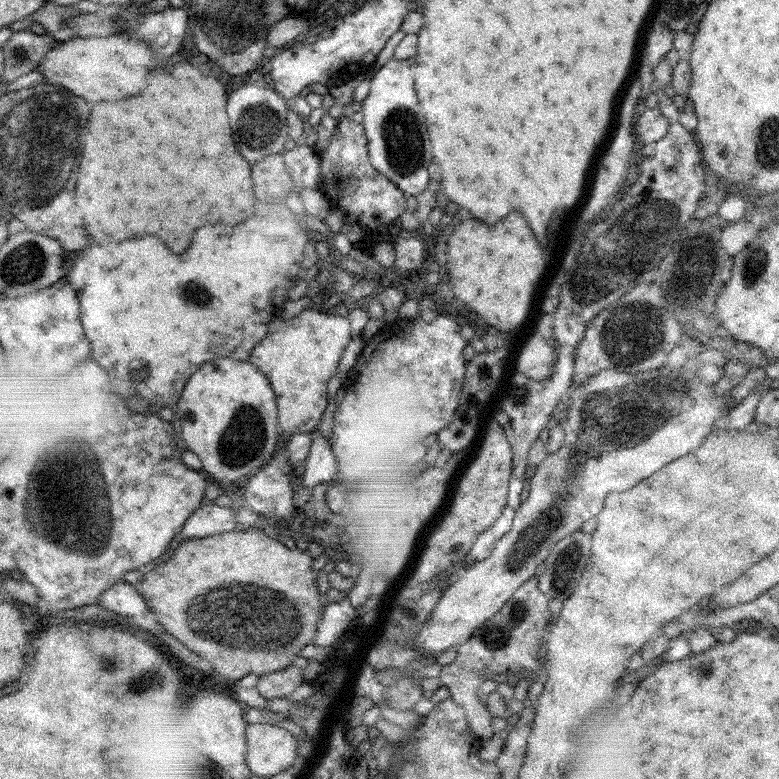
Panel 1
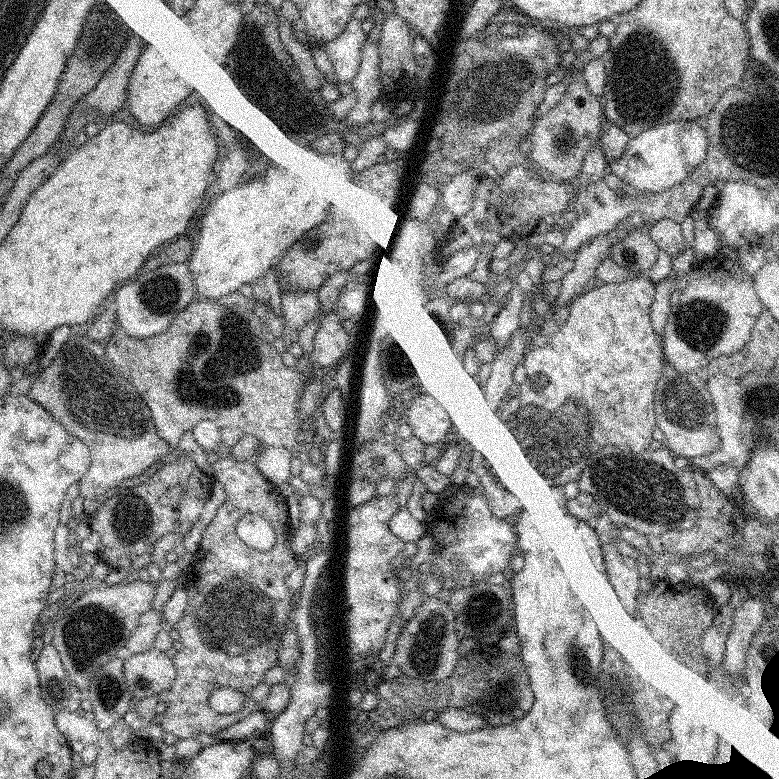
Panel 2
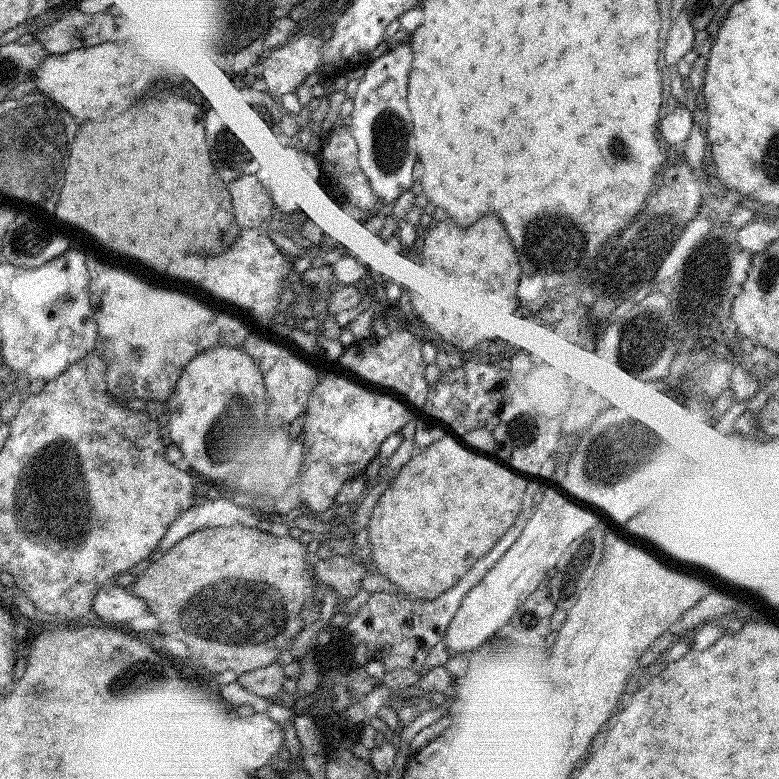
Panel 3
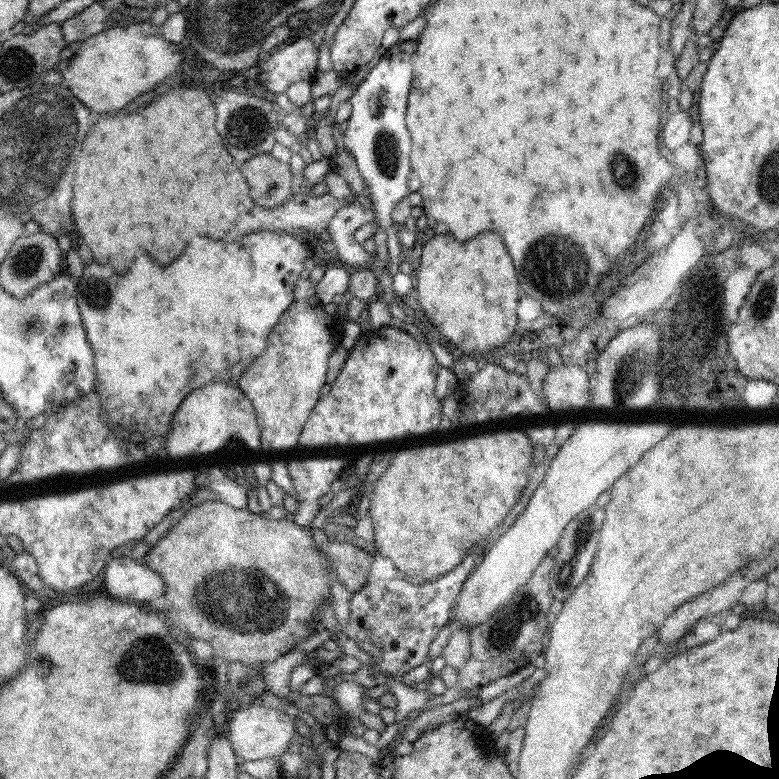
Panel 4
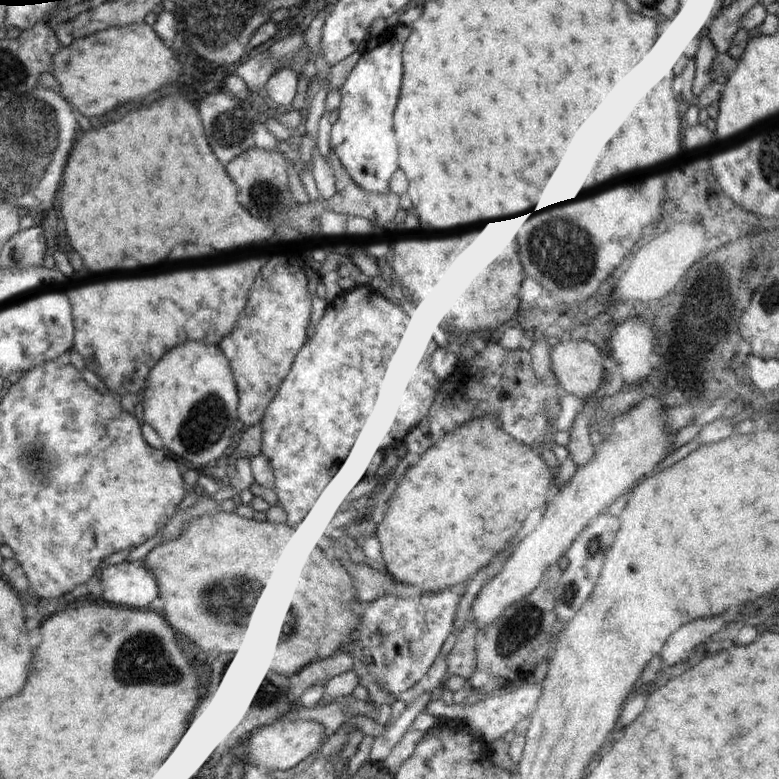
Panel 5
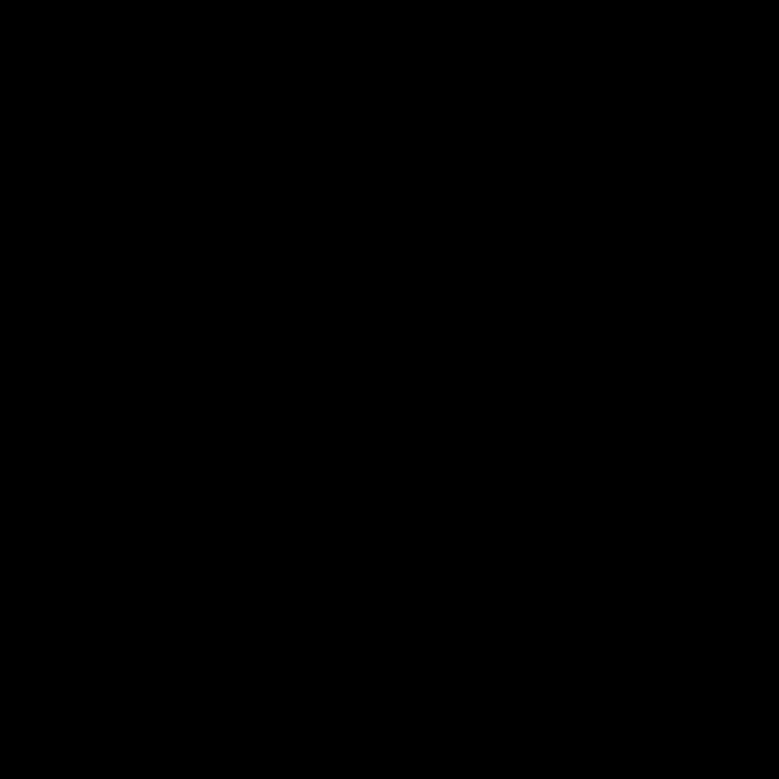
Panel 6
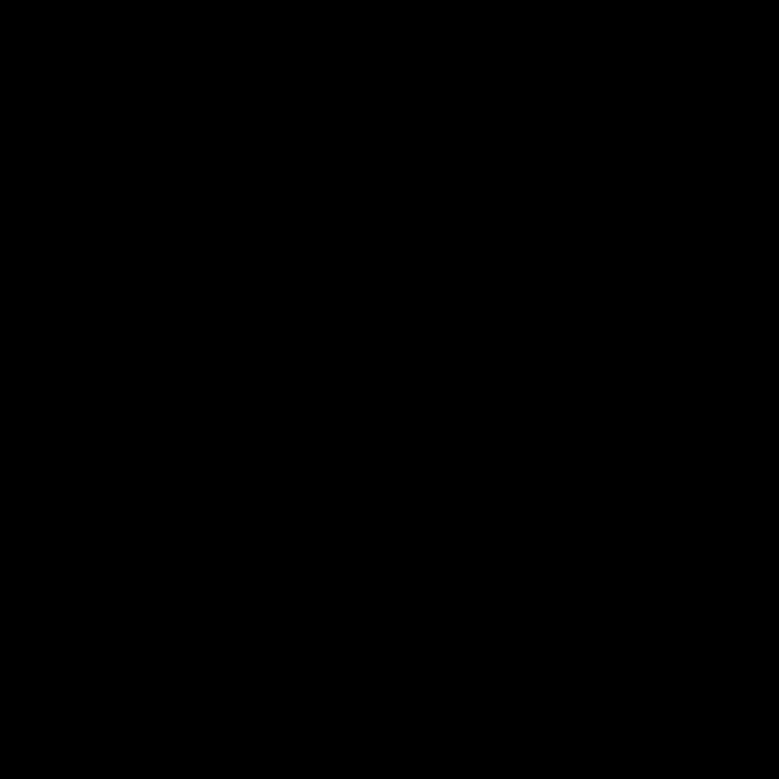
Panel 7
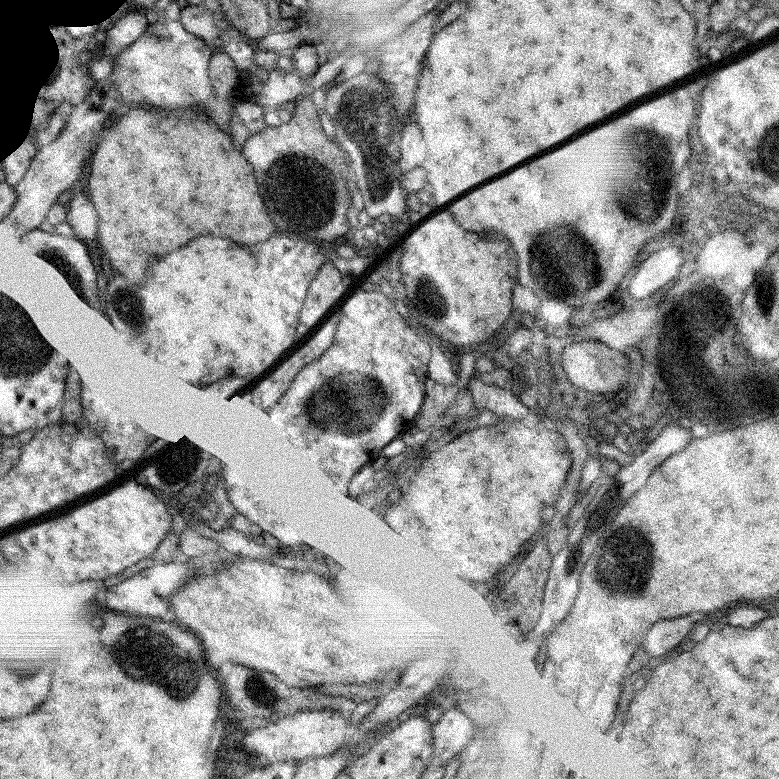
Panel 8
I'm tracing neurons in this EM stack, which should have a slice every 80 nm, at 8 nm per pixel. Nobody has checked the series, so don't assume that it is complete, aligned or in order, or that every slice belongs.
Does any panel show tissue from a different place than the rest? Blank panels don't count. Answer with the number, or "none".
2

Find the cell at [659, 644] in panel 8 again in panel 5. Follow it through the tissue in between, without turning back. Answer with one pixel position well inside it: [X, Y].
[683, 643]

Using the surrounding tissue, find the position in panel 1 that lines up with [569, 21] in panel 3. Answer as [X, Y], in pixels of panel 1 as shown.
[584, 31]

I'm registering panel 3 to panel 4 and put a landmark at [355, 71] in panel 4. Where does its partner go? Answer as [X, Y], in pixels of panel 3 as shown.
[356, 63]

